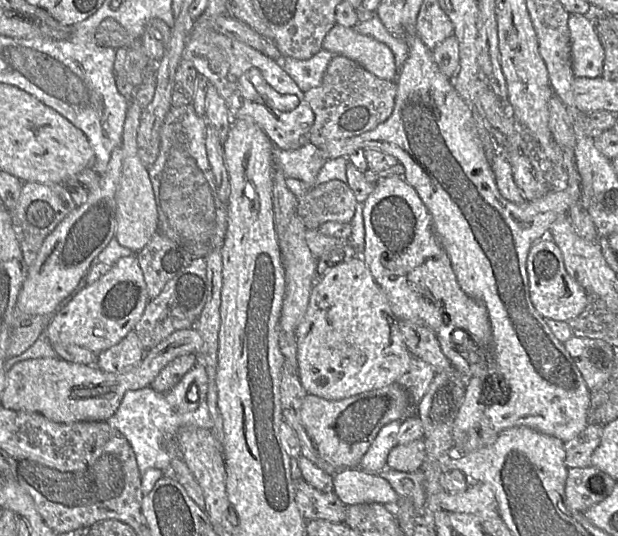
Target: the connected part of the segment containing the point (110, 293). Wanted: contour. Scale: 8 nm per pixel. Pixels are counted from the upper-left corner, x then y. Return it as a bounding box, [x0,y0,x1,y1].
[43,256,150,354]

